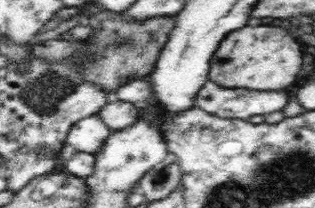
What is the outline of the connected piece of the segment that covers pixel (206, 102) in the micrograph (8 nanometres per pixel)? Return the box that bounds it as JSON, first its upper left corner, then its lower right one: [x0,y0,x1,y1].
[195,80,287,119]

